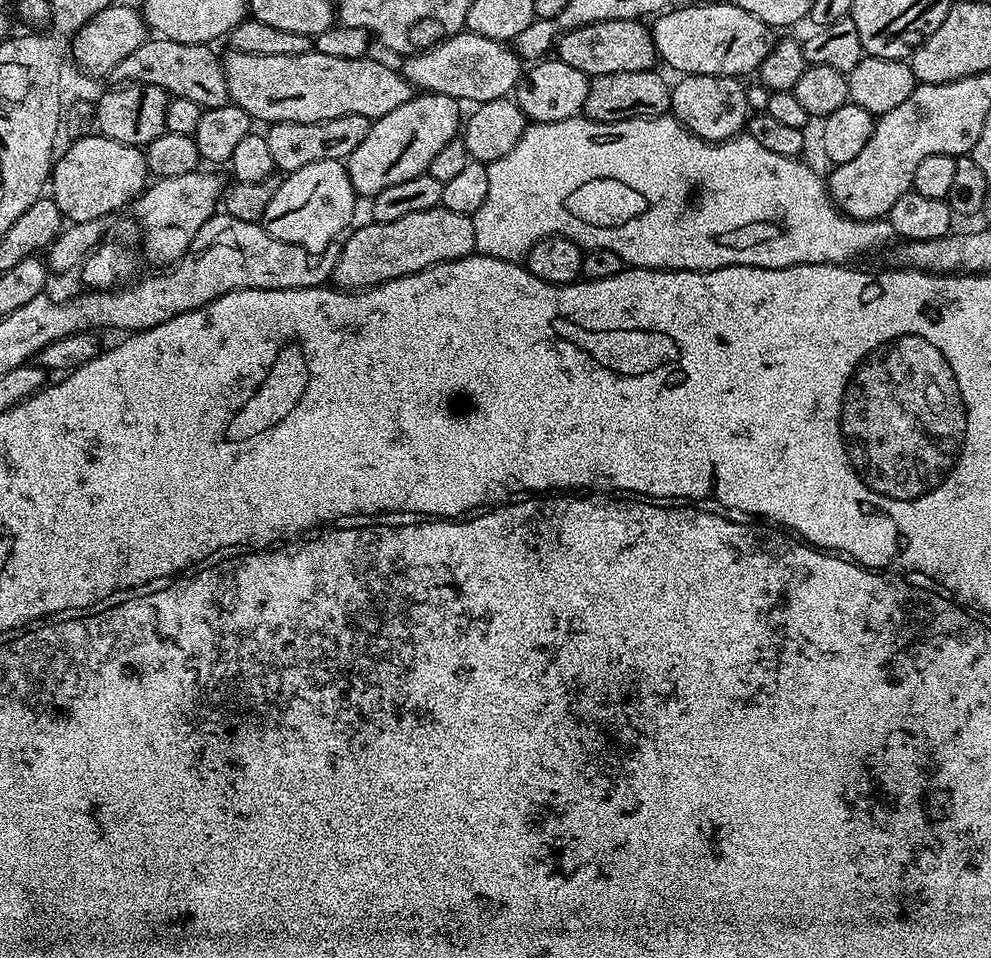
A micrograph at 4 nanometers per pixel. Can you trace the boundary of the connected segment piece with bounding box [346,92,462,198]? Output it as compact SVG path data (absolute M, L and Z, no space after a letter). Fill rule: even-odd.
M437 92L416 94L410 102L398 106L398 110L390 110L390 114L372 121L366 138L362 138L358 150L346 161L348 177L357 197L371 198L386 190L386 186L398 186L398 182L425 175L438 150L442 150L446 142L457 139L462 128L460 108L454 98Z

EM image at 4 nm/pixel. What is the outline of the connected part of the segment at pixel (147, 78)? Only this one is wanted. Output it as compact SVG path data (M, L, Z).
M149 38L142 42L142 46L138 46L138 50L134 50L134 54L122 58L110 76L116 82L158 86L173 97L181 96L190 98L190 102L198 102L203 109L217 108L229 103L230 97L221 57L216 57L212 50L206 44Z

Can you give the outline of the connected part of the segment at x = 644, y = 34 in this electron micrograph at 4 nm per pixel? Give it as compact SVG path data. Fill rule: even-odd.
M607 20L585 28L567 29L560 33L554 52L559 60L566 62L566 66L582 70L589 78L602 74L655 69L658 64L651 27L640 20Z

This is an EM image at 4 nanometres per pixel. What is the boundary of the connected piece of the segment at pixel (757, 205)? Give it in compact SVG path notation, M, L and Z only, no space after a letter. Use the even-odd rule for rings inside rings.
M581 114L571 116L562 122L546 122L538 124L535 122L529 123L528 129L522 134L522 138L518 142L518 146L514 146L514 150L510 150L510 154L506 154L506 158L498 158L494 163L488 165L488 173L490 174L490 190L486 194L486 202L482 202L480 209L472 216L474 222L474 238L476 239L476 252L481 256L493 256L494 258L502 258L513 262L519 261L521 258L527 257L528 251L534 246L534 242L538 242L544 236L565 236L570 238L576 244L580 245L581 249L601 248L602 250L614 250L614 254L618 254L618 258L622 258L625 265L633 268L667 268L669 270L690 270L691 272L709 272L715 268L725 268L726 266L734 266L735 264L749 264L755 268L785 268L786 266L798 266L799 264L839 264L852 262L855 256L860 256L863 252L872 252L875 248L880 248L888 239L893 239L894 233L887 219L879 218L877 220L853 220L850 216L845 216L839 208L836 207L828 190L825 177L819 176L814 169L808 164L803 164L803 159L791 156L790 158L782 158L782 154L770 154L770 150L766 150L758 142L754 142L754 138L750 138L747 134L732 137L731 140L722 140L713 142L711 140L703 140L688 131L675 116L665 114L663 116L650 116L648 118L638 118L637 120L623 120L622 122L614 122L613 124L599 124L597 120L590 120L587 116Z

